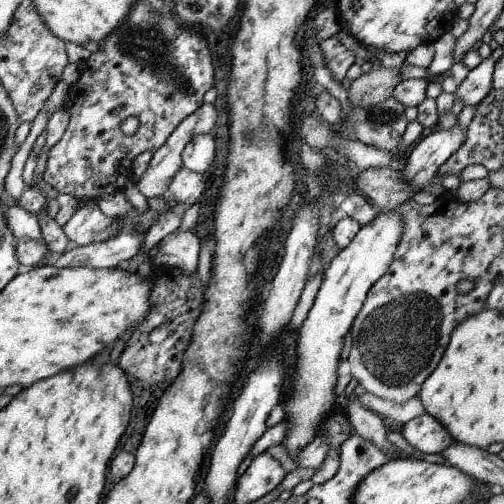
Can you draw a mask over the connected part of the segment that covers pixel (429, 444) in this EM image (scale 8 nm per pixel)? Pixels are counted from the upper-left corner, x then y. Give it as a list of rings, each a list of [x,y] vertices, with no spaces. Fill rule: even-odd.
[[[427,413],[403,424],[401,434],[410,446],[424,454],[441,454],[454,443],[447,430]]]

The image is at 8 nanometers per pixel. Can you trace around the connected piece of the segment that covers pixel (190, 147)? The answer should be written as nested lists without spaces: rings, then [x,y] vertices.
[[[214,133],[196,135],[186,144],[182,153],[183,166],[188,170],[204,173],[214,162],[214,149],[216,136]]]

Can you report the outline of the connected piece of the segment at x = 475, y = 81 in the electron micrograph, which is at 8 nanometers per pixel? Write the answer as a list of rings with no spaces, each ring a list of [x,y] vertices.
[[[490,56],[476,68],[469,70],[456,91],[456,96],[462,100],[463,106],[476,106],[490,92],[494,69],[495,63]]]

